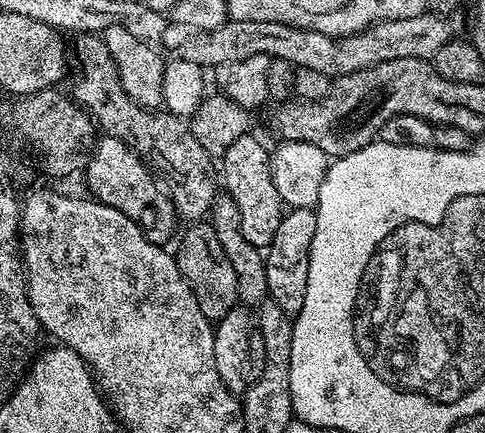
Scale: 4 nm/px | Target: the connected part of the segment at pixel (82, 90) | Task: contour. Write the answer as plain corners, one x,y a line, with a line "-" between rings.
83,32
73,42
73,54
79,57
79,79
69,90
74,98
92,118
96,127
106,137
121,140
139,153
164,179
171,181
169,193
180,219
203,220
211,213
217,193
217,162
205,148
201,148
197,136
193,136
190,125
180,115
163,108
139,106
121,88
121,76
117,76
117,64
109,56
102,37
95,32

